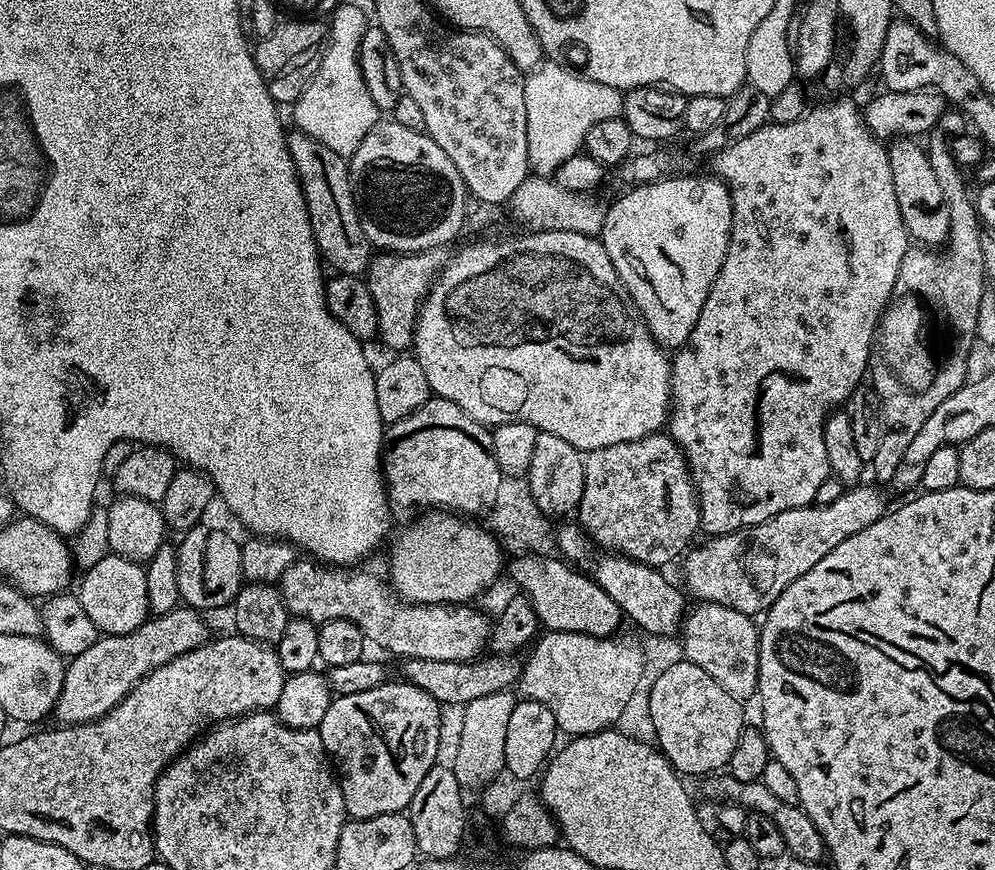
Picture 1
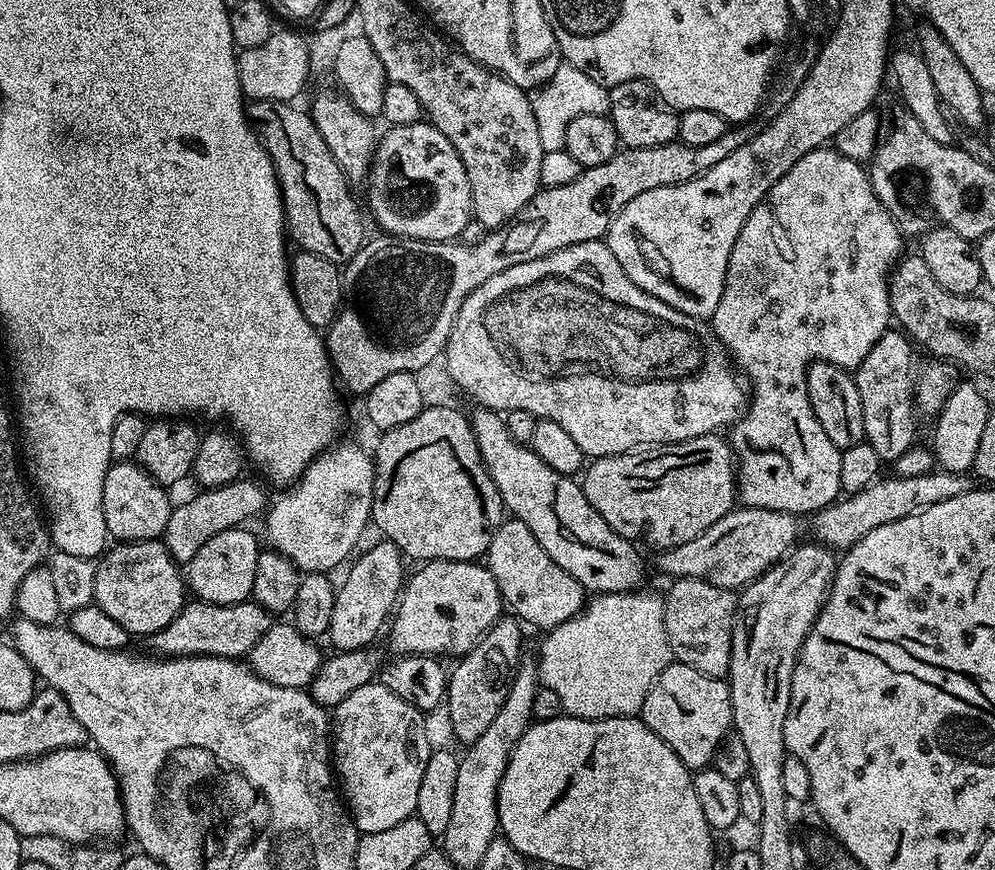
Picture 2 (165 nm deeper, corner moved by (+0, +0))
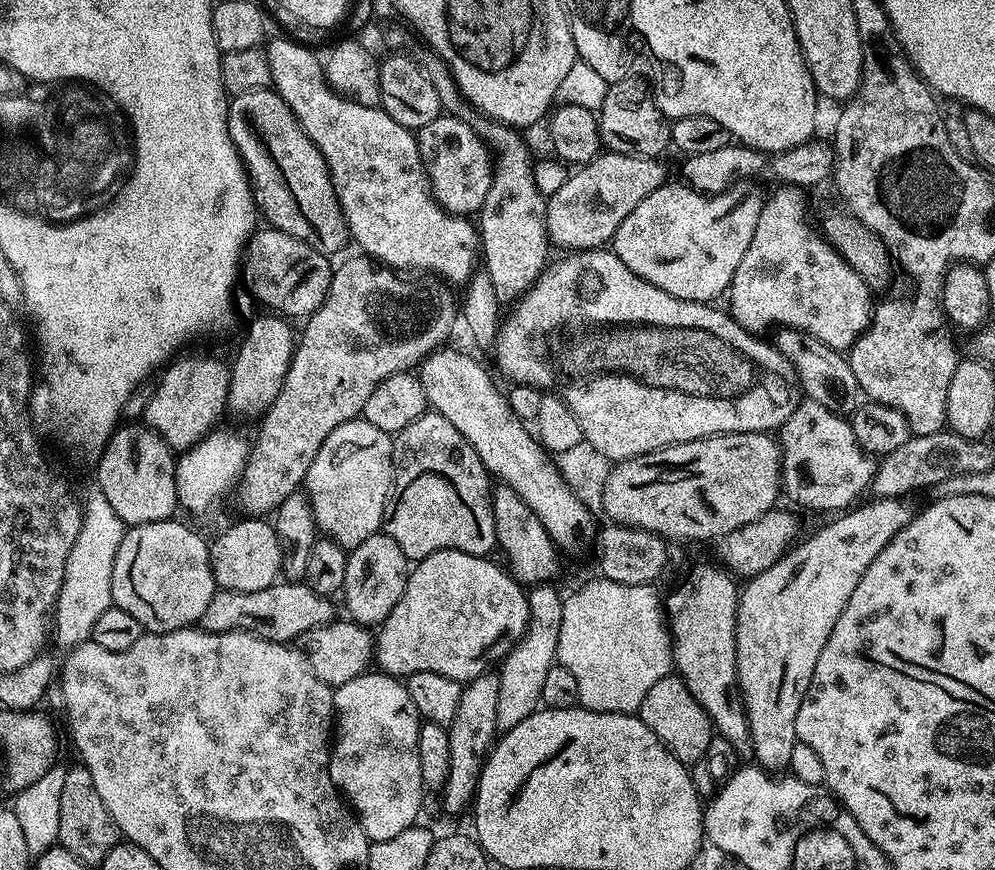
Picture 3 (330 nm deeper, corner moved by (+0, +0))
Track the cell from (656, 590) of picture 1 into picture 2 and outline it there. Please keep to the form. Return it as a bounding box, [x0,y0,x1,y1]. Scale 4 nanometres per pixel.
[470,406,644,594]

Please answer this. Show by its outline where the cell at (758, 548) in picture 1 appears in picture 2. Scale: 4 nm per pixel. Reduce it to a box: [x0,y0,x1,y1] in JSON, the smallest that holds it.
[811,470,970,550]

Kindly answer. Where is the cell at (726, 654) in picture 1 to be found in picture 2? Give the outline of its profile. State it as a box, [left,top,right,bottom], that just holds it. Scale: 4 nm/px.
[664,577,738,677]

